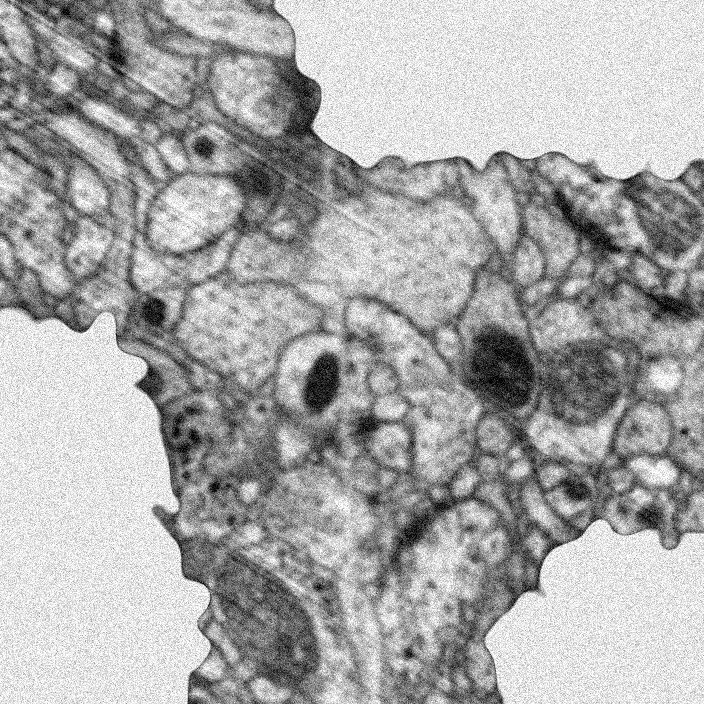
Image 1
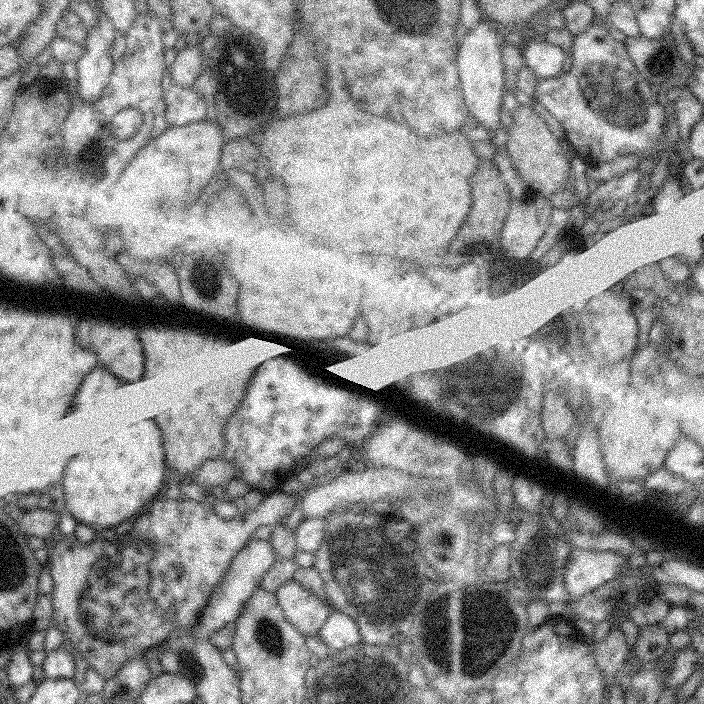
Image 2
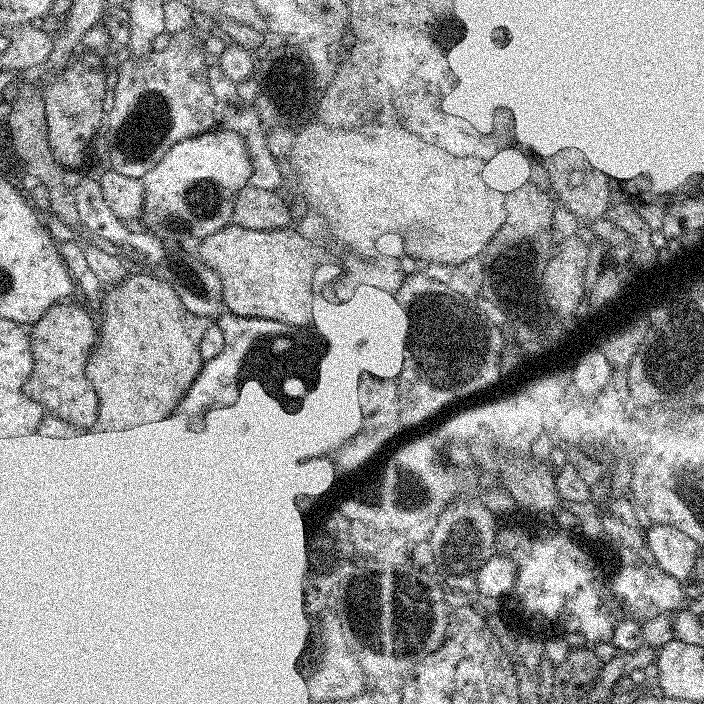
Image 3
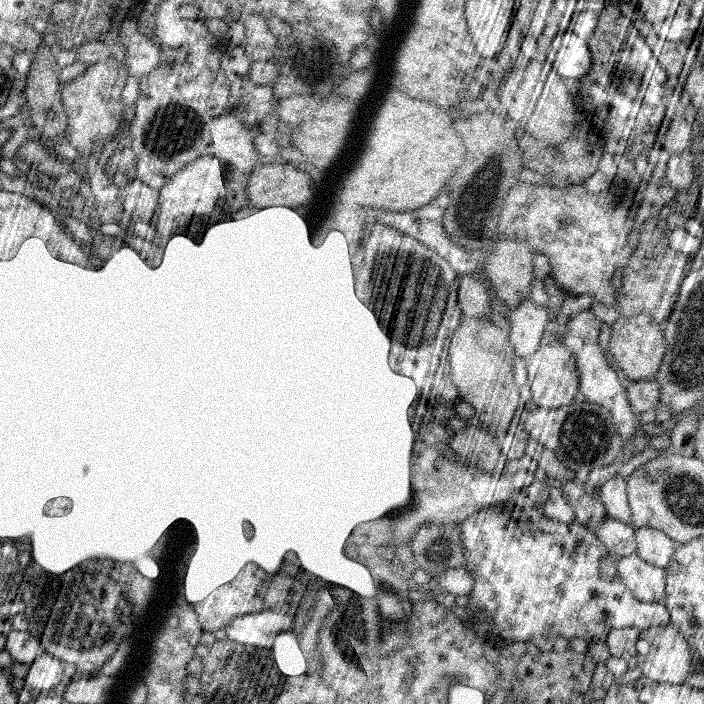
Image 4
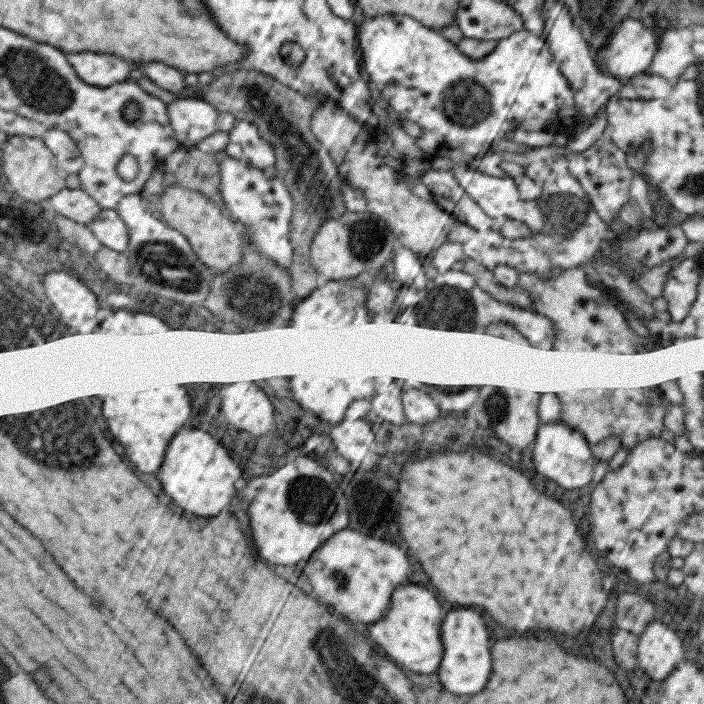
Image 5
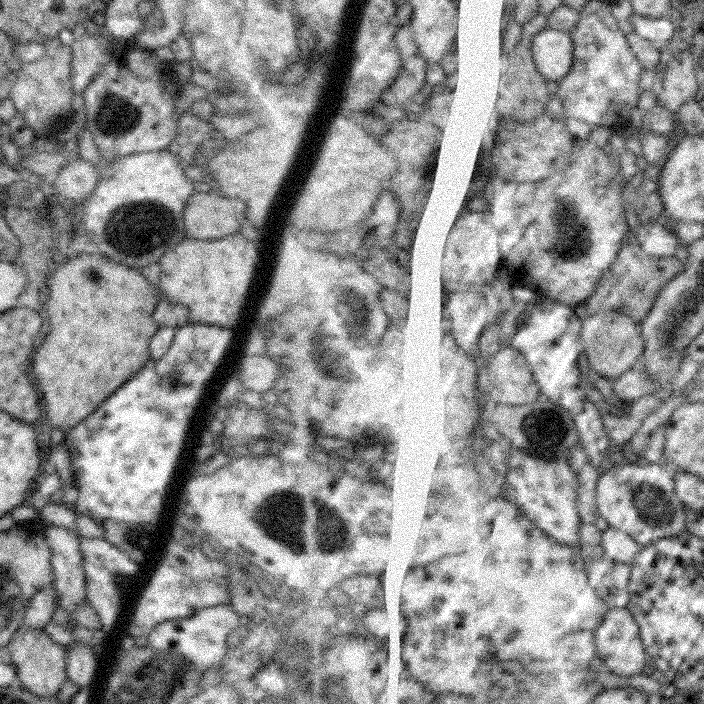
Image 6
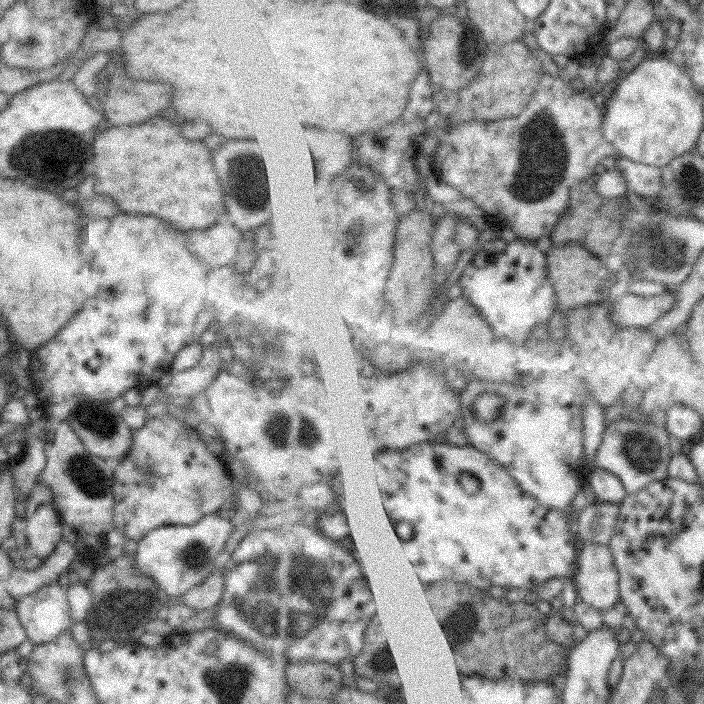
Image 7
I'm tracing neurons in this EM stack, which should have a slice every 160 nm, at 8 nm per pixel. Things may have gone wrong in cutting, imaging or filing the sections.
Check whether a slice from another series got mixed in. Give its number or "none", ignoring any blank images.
5

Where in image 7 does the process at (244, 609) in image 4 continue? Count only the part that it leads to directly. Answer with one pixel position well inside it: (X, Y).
(168, 476)

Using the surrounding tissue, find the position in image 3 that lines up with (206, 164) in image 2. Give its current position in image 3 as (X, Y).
(250, 168)

